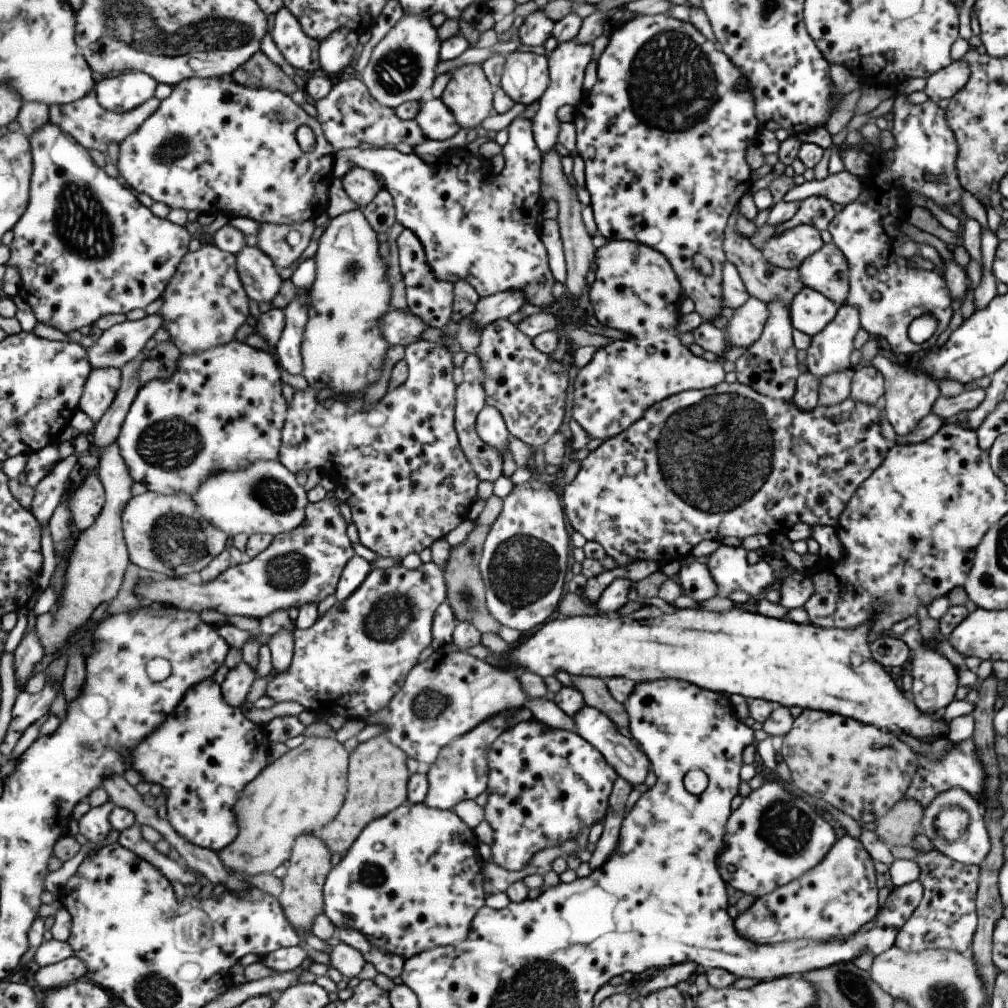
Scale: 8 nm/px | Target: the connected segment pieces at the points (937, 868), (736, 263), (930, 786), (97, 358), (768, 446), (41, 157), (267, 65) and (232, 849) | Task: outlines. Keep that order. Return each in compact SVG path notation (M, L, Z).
M935 848L916 855L912 861L919 869L917 880L922 886L922 897L895 934L894 945L906 953L917 953L925 949L951 949L971 955L970 944L976 927L974 902L978 868L955 862Z
M735 206L723 229L722 249L726 261L736 268L749 297L756 298L765 304L779 301L788 306L795 294L804 287L800 281L798 270L782 269L768 263L766 258L762 256L762 252L749 243L748 235L744 236L736 231L739 230L735 226L737 213L739 213L738 206Z
M969 738L953 745L953 748L939 762L927 762L924 756L917 755L917 766L910 785L903 796L903 799L913 799L926 807L937 794L945 792L949 788L958 786L968 792L975 800L983 806L986 801L986 791L983 790L983 783L986 781L986 772L976 755L974 742Z
M157 312L136 321L125 321L109 327L87 348L92 366L121 368L127 361L138 357L149 338L164 326L164 316Z
M721 381L714 387L681 391L652 404L637 422L589 451L587 456L579 461L579 469L573 480L562 490L562 509L572 530L581 534L586 541L598 542L606 556L613 559L616 567L625 567L635 561L653 560L660 568L672 560L681 561L690 554L693 546L702 540L721 541L727 536L729 538L735 536L741 541L745 536L753 534L769 534L771 537L779 533L785 535L798 521L808 524L809 527L829 525L836 528L840 524L840 515L852 493L881 464L888 451L890 444L881 436L879 417L873 405L854 401L850 396L830 407L817 406L813 410L802 411L792 401L766 397L739 381L733 383Z
M51 121L44 124L30 136L30 143L34 162L30 182L30 201L26 213L13 229L14 241L9 246L11 258L6 266L16 268L21 273L22 289L19 296L29 304L37 320L67 333L71 330L78 330L78 328L85 328L85 326L91 327L99 318L103 318L107 314L129 314L135 308L147 308L151 302L162 298L170 285L170 280L178 273L179 265L189 253L189 242L193 240L189 230L180 224L159 217L150 208L143 206L139 202L139 198L133 194L133 189L121 184L117 178L111 178L103 167L100 167L91 158L90 150L59 125L53 124Z
M261 51L232 75L239 84L254 89L281 91L286 95L298 90L293 79Z
M307 737L301 745L287 751L284 755L275 759L272 763L269 763L263 770L262 773L253 781L252 784L247 786L243 792L242 799L239 800L235 812L238 815L238 823L240 826L240 832L238 837L229 845L226 849L223 849L219 856L223 864L233 872L239 872L239 874L249 874L249 876L255 876L257 874L271 874L275 872L281 864L285 865L291 858L292 850L294 849L295 841L303 835L309 833L315 834L317 828L321 826L322 830L325 826L329 825L335 817L338 816L339 811L346 804L346 794L348 793L350 776L350 752L347 752L347 748L343 746L343 743L339 742L335 738L324 738L324 737Z

